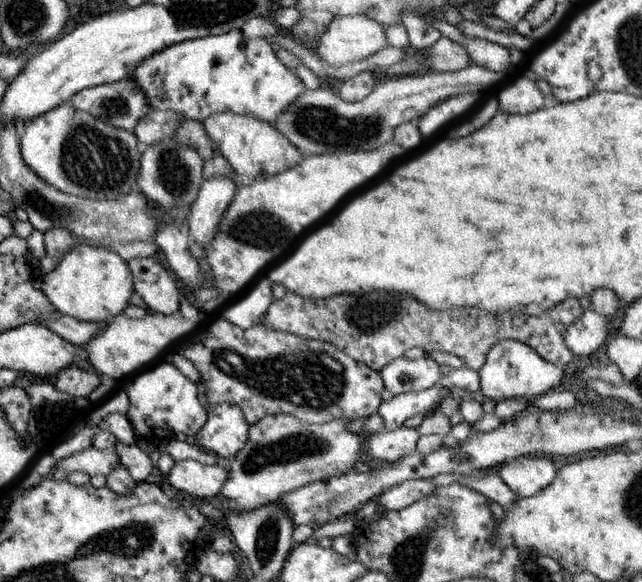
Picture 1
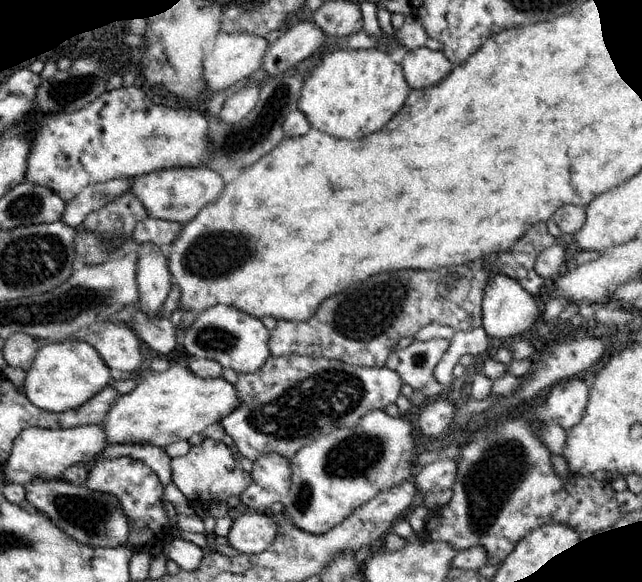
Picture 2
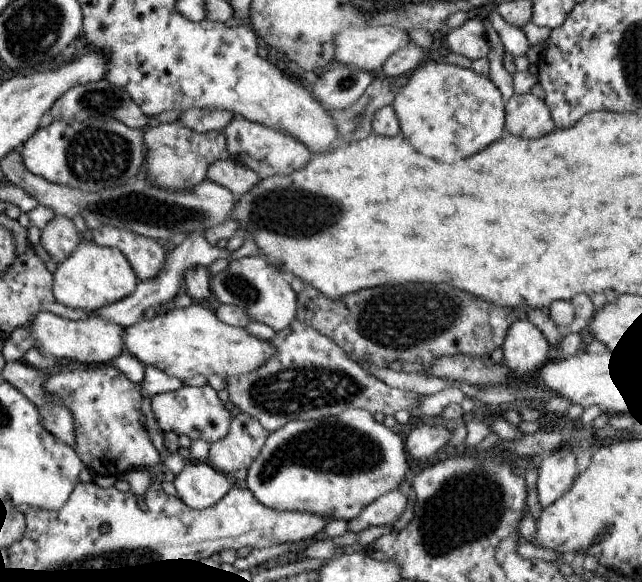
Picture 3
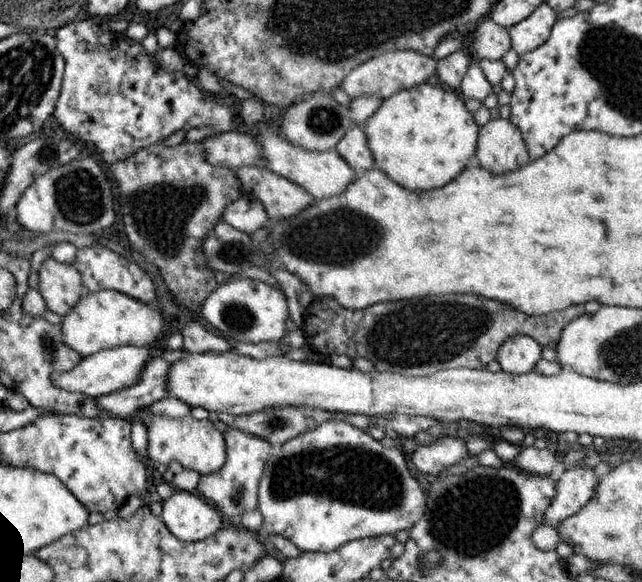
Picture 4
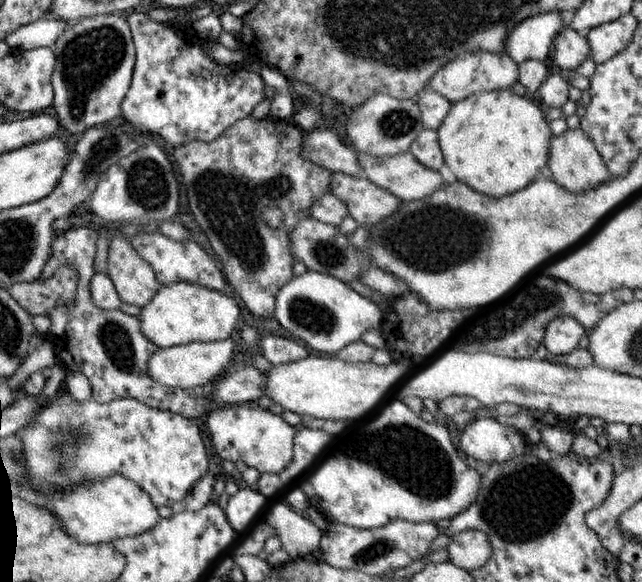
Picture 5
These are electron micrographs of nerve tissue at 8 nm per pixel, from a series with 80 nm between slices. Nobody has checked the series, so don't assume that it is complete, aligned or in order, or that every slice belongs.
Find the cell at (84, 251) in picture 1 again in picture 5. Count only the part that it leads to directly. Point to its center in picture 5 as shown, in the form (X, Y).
(182, 312)

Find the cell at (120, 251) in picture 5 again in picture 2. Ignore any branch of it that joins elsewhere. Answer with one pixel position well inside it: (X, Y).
(20, 349)

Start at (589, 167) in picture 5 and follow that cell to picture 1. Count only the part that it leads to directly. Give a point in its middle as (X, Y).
(518, 95)

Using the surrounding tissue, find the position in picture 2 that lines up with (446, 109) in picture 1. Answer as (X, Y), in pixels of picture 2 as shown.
(325, 82)

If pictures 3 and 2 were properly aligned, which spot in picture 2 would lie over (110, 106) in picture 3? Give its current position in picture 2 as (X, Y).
(29, 211)

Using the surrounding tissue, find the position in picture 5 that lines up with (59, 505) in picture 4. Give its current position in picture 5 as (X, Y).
(120, 496)

